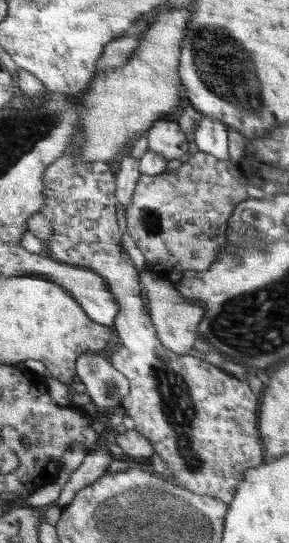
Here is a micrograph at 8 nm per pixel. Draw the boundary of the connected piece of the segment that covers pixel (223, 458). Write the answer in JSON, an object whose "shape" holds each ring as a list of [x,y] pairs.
{"shape":[[[74,134],[66,152],[44,172],[43,193],[46,200],[40,208],[40,215],[54,229],[50,240],[47,240],[50,258],[92,270],[106,280],[108,290],[119,308],[112,326],[122,345],[109,359],[111,365],[128,379],[130,387],[130,392],[122,399],[120,407],[134,420],[135,430],[151,440],[155,454],[166,462],[168,467],[165,476],[184,490],[216,497],[230,504],[238,485],[244,481],[244,473],[249,468],[260,466],[266,458],[257,429],[260,398],[252,393],[247,381],[238,380],[222,368],[191,354],[174,353],[160,343],[154,323],[143,305],[144,290],[139,284],[139,274],[135,266],[128,262],[122,248],[122,232],[116,218],[115,174],[104,161],[78,162],[76,152],[80,144],[84,144],[84,138],[80,134]]]}

